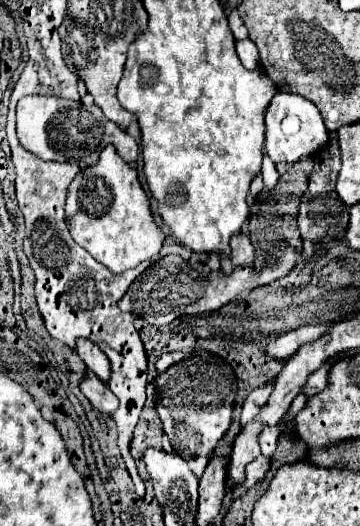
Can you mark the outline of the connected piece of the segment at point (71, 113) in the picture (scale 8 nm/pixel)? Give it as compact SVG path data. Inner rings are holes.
M30 95L22 97L18 101L16 109L18 119L18 139L22 147L32 151L44 161L60 161L60 163L76 163L82 169L96 163L102 149L106 145L114 145L118 155L126 163L134 163L138 155L136 141L116 123L108 121L98 105L84 107L80 101L60 99L60 97L42 97L42 95Z

